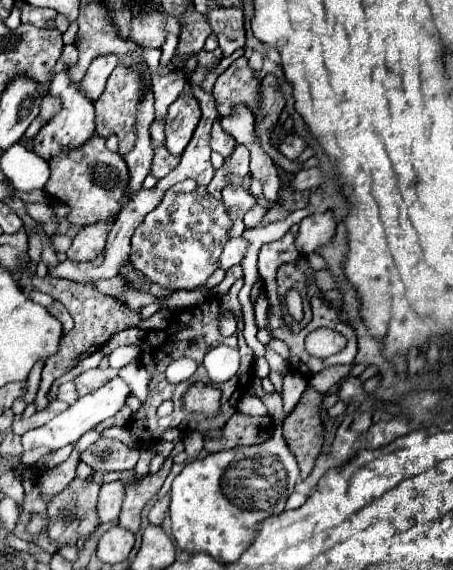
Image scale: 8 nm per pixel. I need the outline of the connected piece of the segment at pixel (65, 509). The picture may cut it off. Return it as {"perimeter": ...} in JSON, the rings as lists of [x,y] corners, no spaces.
{"perimeter":[[[74,479],[62,493],[58,493],[48,503],[48,537],[56,545],[72,545],[78,539],[90,539],[92,533],[98,527],[98,513],[96,513],[96,497],[98,497],[100,485],[94,481],[80,481]]]}

